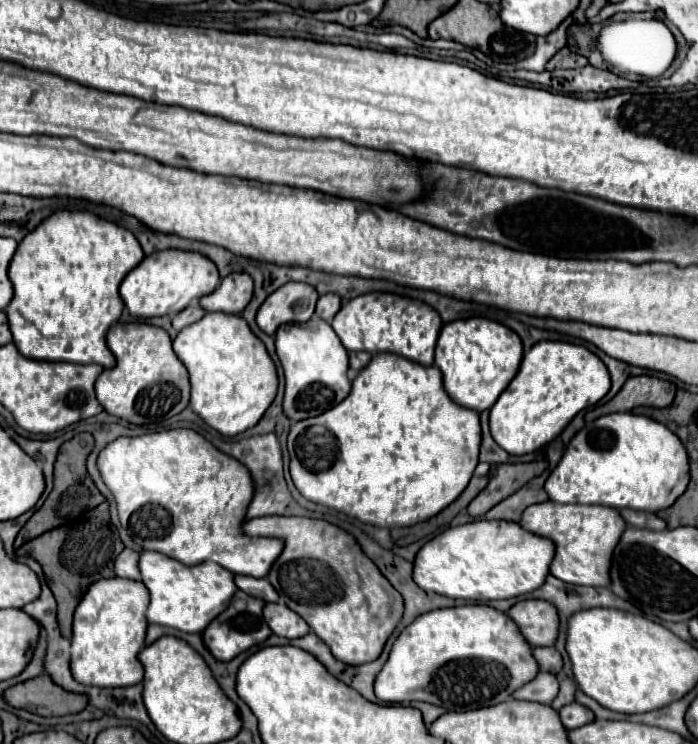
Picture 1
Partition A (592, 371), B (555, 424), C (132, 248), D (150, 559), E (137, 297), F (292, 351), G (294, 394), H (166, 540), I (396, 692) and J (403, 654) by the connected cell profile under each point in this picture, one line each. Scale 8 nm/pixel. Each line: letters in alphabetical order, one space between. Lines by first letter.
A B
C
D
E
F G
H
I J

